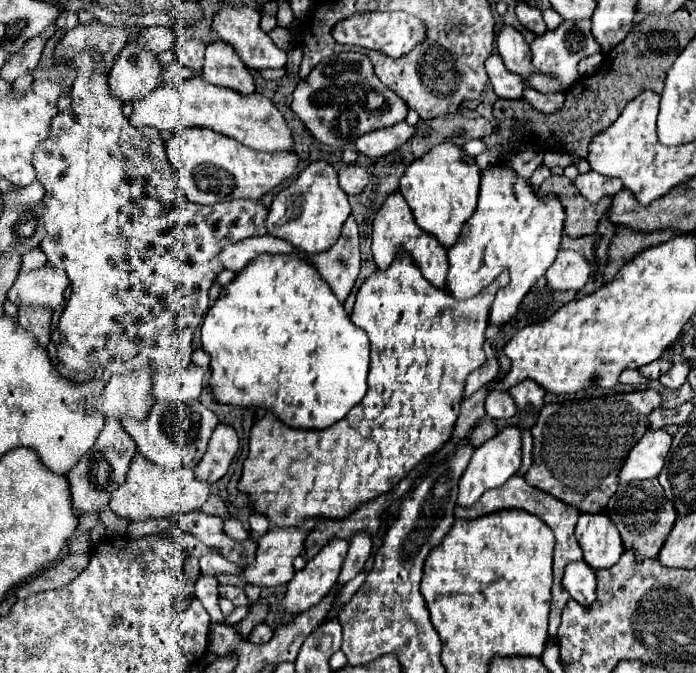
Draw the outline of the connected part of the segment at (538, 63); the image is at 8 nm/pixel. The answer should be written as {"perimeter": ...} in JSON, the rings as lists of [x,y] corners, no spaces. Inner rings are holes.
{"perimeter":[[[575,20],[575,22],[561,22],[559,28],[555,30],[547,30],[541,36],[535,36],[535,40],[531,42],[531,64],[545,76],[553,76],[553,80],[557,80],[559,84],[565,84],[565,88],[571,88],[573,82],[579,78],[577,66],[583,58],[601,52],[601,44],[597,44],[597,40],[593,40],[593,32],[591,32],[591,20]]]}

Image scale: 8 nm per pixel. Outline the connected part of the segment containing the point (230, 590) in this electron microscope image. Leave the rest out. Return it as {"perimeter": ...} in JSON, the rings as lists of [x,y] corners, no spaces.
{"perimeter":[[[221,586],[219,594],[225,596],[225,598],[229,598],[235,606],[243,606],[243,598],[247,598],[245,592],[239,586]]]}

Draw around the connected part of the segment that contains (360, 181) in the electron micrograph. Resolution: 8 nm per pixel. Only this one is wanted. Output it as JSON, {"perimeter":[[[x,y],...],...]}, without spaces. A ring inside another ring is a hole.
{"perimeter":[[[345,164],[339,170],[339,186],[347,192],[347,194],[359,194],[363,192],[365,184],[369,180],[369,174],[363,166],[359,164]]]}

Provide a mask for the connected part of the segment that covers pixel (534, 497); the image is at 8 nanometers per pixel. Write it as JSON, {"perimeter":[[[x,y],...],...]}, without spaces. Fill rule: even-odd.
{"perimeter":[[[511,476],[501,488],[493,488],[489,492],[485,492],[485,496],[481,496],[481,500],[477,500],[477,504],[469,506],[469,508],[461,508],[459,504],[455,506],[455,518],[479,518],[483,514],[491,514],[491,512],[497,512],[497,510],[503,510],[503,508],[519,508],[519,510],[527,510],[535,516],[539,516],[555,534],[555,554],[553,554],[553,600],[551,600],[551,614],[549,614],[549,634],[551,638],[555,638],[557,634],[557,628],[559,628],[559,620],[561,620],[561,612],[565,608],[565,604],[569,602],[569,592],[563,588],[561,580],[563,580],[563,568],[573,562],[573,560],[581,560],[583,554],[581,554],[581,546],[579,542],[575,540],[575,524],[577,524],[577,518],[579,518],[579,510],[541,492],[539,488],[533,488],[525,482],[523,476]]]}

